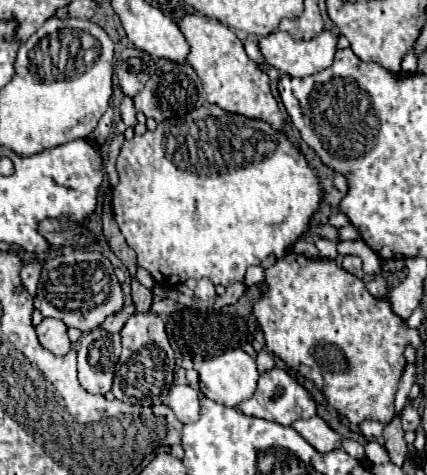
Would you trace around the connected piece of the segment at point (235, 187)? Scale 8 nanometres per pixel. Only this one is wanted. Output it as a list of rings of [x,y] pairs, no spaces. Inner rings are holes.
[[[202,106],[194,112],[188,114],[188,120],[182,118],[182,124],[170,124],[170,122],[162,122],[158,124],[158,128],[154,132],[146,132],[142,136],[134,136],[132,140],[126,140],[120,148],[120,156],[116,160],[116,170],[120,176],[118,186],[112,192],[112,210],[114,210],[114,218],[116,224],[122,232],[122,236],[126,238],[128,246],[136,252],[138,256],[138,266],[146,268],[152,278],[162,284],[162,286],[174,286],[180,284],[188,278],[210,278],[214,284],[220,284],[224,288],[232,286],[234,282],[244,282],[246,270],[250,266],[258,266],[266,256],[276,256],[282,258],[290,246],[310,228],[310,220],[314,216],[314,212],[318,210],[318,204],[322,200],[322,186],[320,186],[320,178],[316,174],[316,170],[308,164],[308,160],[304,158],[304,154],[290,142],[290,138],[286,136],[284,130],[274,130],[268,122],[264,120],[252,120],[240,114],[232,114],[226,112],[222,108],[218,108],[218,112],[214,112],[212,106]]]

